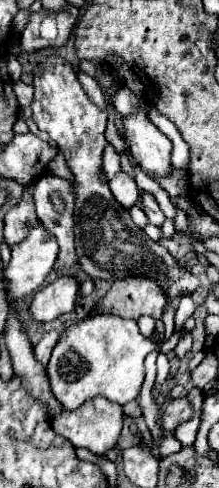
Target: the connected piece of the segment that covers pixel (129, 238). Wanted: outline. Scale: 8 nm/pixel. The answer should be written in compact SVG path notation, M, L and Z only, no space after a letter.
M50 57L40 73L40 67L34 71L34 101L32 121L50 135L56 147L64 153L66 165L72 171L72 191L76 195L74 209L74 245L80 267L92 279L124 279L134 275L144 275L164 289L167 304L162 321L165 324L165 337L160 340L156 349L149 353L144 361L145 379L137 398L142 408L142 415L154 440L157 442L167 431L157 425L158 406L151 396L156 379L156 360L160 353L160 345L166 342L174 332L176 308L173 299L180 295L190 295L198 287L198 277L178 265L178 261L158 243L152 241L144 229L134 225L130 213L112 197L108 189L108 179L102 167L102 153L110 145L106 139L106 123L108 115L100 111L80 87L72 65L60 57Z

